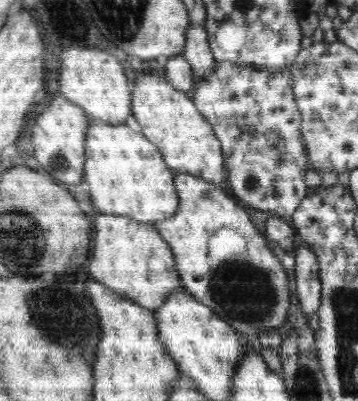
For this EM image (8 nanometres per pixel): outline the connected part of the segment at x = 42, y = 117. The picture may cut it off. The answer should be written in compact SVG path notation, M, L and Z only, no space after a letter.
M56 94L53 101L46 105L43 112L35 119L32 127L32 145L35 159L43 167L44 173L59 181L64 186L80 184L84 176L84 145L88 125L93 121L84 109Z

